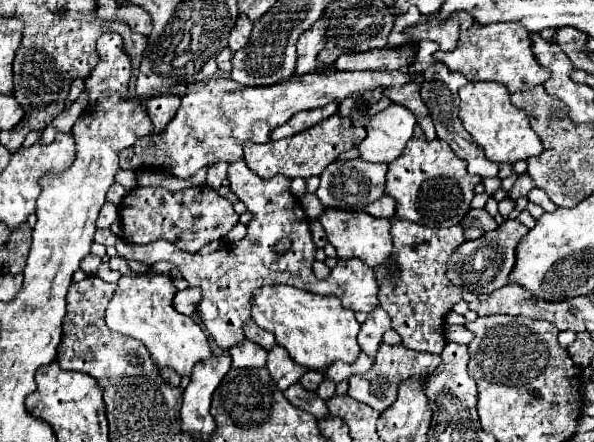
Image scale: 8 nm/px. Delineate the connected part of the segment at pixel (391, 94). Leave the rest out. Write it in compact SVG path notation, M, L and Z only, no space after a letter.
M414 78L412 82L408 82L408 84L404 84L404 86L386 88L384 94L386 94L392 102L408 108L408 110L416 116L418 126L424 130L426 140L432 142L432 140L436 138L436 132L434 132L434 124L432 124L432 120L430 120L430 116L428 116L428 108L424 106L424 102L422 102L422 98L420 98L420 84L422 84L422 80L420 80L420 78L418 78L418 80Z

